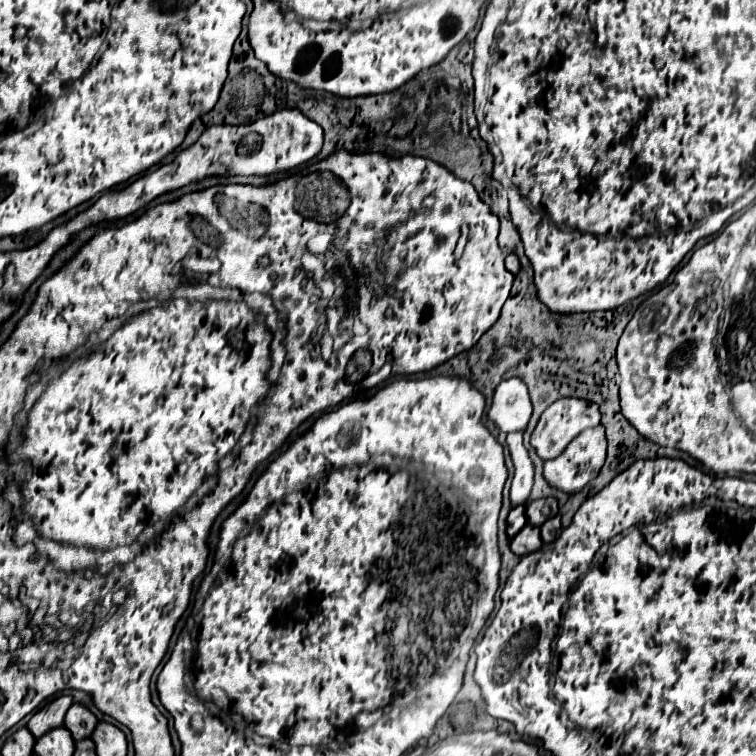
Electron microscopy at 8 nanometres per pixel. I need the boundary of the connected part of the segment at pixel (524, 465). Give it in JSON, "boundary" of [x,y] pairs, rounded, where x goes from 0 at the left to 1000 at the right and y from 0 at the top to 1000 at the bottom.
{"boundary":[[[690,571],[672,574],[672,593],[675,593],[680,619],[683,619],[677,646],[675,646],[675,661],[680,669],[685,669],[685,667],[693,667],[698,661],[698,653],[704,648],[706,614],[704,614],[701,603],[690,587]]]}

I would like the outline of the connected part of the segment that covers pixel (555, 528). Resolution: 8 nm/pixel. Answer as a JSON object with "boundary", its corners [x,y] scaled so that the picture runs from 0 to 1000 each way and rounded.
{"boundary":[[[741,680],[725,685],[725,690],[720,690],[720,693],[714,696],[714,701],[717,701],[717,714],[720,714],[720,717],[733,717],[733,714],[741,709],[741,704],[743,704]]]}

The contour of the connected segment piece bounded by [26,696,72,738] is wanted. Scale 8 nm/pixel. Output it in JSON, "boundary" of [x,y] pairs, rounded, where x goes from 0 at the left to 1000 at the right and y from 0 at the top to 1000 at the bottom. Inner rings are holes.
{"boundary":[[[77,921],[69,929],[63,929],[58,937],[53,937],[34,958],[34,963],[40,966],[40,971],[45,976],[58,974],[63,966],[82,960],[85,955],[85,944],[90,939],[90,934],[95,934],[95,923],[93,921]]]}

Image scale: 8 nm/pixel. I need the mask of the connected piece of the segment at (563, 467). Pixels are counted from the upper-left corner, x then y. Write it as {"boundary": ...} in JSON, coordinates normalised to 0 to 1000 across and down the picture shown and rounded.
{"boundary":[[[788,563],[783,569],[772,569],[770,574],[765,574],[762,585],[751,587],[741,603],[722,608],[720,611],[720,632],[728,643],[733,643],[749,653],[759,653],[759,651],[767,651],[783,632],[791,630],[799,608],[802,608],[799,563]]]}

